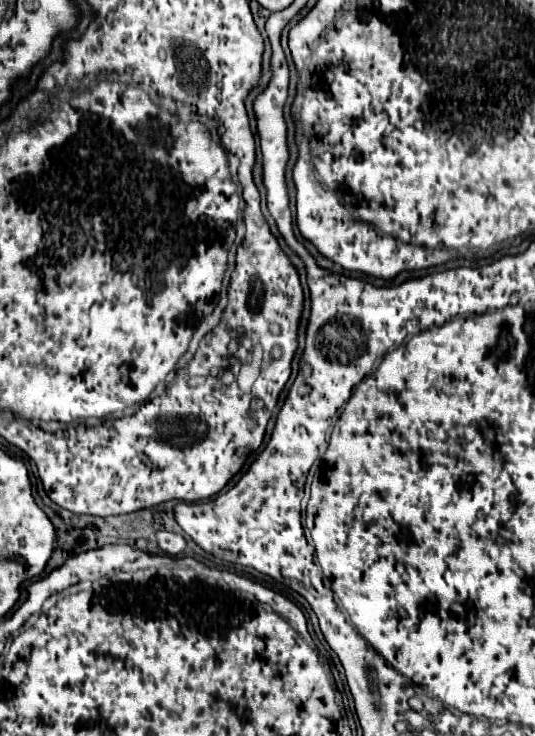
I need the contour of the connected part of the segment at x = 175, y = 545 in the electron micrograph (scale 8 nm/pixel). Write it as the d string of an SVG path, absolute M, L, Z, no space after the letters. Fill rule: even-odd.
M159 532L157 544L159 544L161 552L165 552L169 556L177 556L185 548L185 538L181 534L173 534L173 532Z

